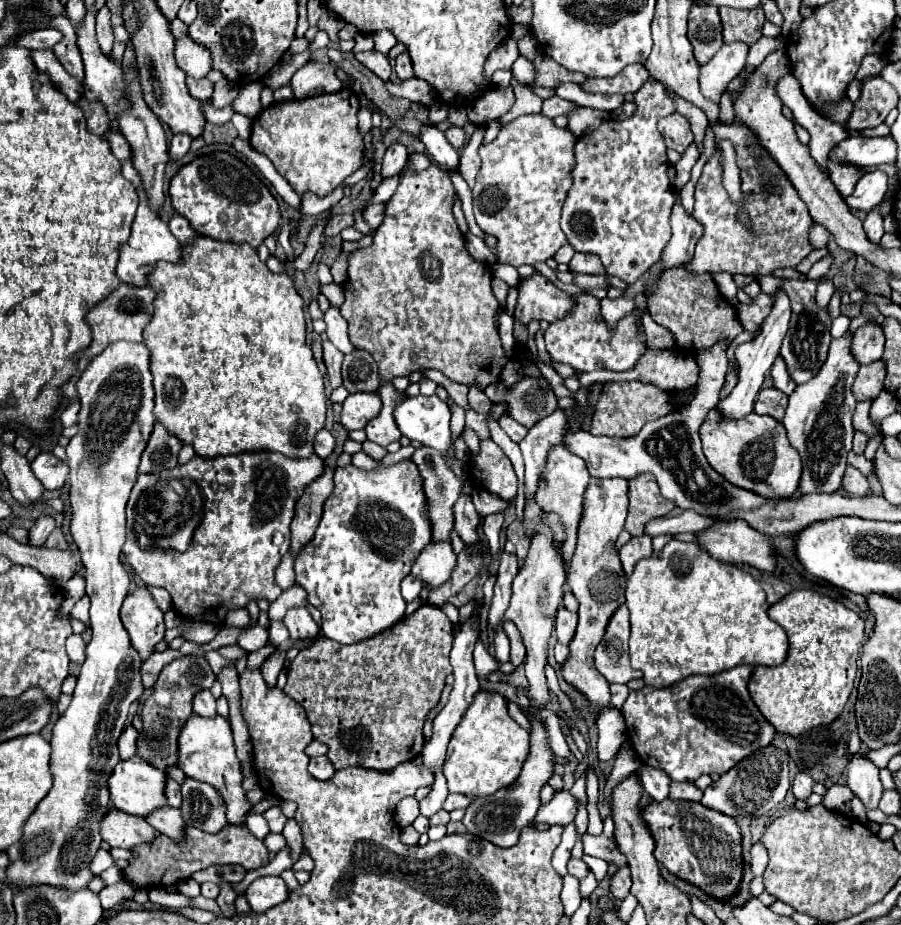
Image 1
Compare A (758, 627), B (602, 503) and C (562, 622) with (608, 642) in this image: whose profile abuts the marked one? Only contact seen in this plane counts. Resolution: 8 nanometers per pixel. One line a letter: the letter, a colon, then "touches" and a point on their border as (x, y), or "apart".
A: touches (628, 642)
B: touches (598, 644)
C: apart

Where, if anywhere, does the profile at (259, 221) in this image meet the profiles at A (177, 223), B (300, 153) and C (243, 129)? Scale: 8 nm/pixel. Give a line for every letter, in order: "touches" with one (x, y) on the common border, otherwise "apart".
A: touches (188, 222)
B: apart
C: apart

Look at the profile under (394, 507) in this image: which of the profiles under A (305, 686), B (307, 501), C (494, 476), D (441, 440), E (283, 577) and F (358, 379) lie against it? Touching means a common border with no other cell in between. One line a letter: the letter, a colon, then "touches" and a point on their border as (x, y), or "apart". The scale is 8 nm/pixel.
A: touches (361, 639)
B: touches (320, 516)
C: apart
D: apart
E: touches (294, 571)
F: apart

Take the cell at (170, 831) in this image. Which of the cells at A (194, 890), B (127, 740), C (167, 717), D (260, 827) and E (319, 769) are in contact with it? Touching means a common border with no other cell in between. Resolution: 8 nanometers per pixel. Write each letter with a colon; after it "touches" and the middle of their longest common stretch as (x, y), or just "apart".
A: apart
B: apart
C: apart
D: apart
E: apart

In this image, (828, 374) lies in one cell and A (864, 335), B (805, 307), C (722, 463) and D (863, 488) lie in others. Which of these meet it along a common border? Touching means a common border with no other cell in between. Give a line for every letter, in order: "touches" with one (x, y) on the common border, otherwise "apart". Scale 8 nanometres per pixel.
A: touches (852, 353)
B: touches (821, 367)
C: touches (798, 454)
D: touches (842, 477)

